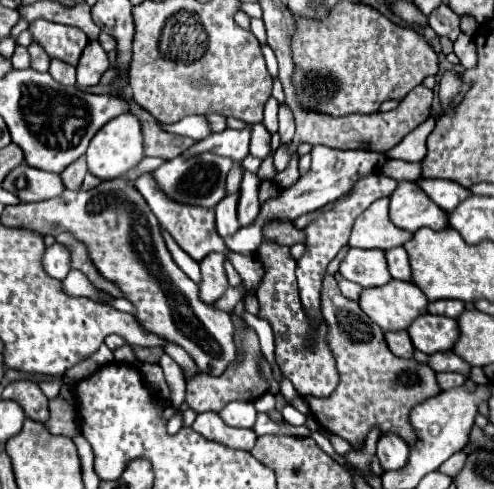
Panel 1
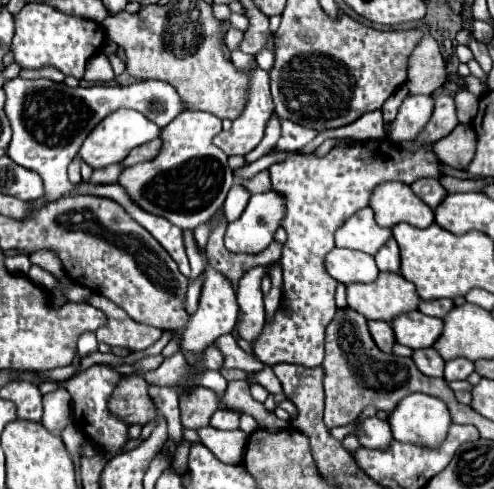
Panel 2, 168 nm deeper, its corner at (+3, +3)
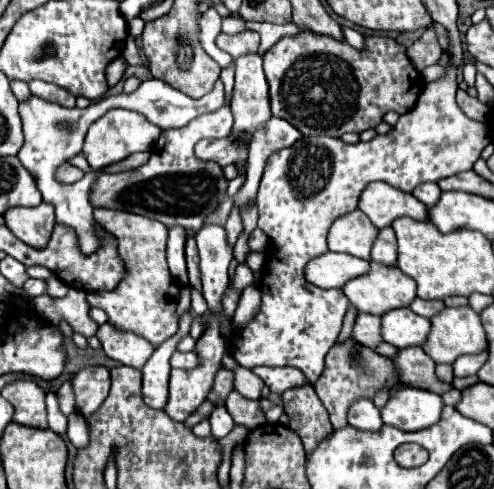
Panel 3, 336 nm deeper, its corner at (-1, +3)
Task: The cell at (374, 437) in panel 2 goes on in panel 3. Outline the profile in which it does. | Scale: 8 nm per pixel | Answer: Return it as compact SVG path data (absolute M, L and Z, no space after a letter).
M360 398L350 406L348 424L356 430L366 430L366 432L374 432L384 426L380 410L376 410L372 400L366 400L366 398Z

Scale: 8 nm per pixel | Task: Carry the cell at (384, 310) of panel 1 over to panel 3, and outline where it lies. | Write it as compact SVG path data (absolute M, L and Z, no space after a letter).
M370 262L370 266L372 266L372 270L368 272L368 276L364 274L360 278L354 278L354 280L346 282L346 286L342 288L344 294L348 296L350 304L358 312L384 316L390 310L404 308L404 306L412 304L412 300L416 298L416 282L412 282L412 278L402 274L402 270L398 266L380 266L376 262Z

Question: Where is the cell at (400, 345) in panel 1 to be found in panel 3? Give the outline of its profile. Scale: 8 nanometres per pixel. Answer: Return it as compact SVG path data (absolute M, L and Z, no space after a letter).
M358 314L356 324L354 324L354 332L352 332L354 340L376 348L382 344L382 334L380 334L380 316L372 316L372 314Z

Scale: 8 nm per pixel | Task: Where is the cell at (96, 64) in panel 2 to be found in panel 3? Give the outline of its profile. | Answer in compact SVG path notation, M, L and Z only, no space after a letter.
M116 58L114 62L110 62L110 66L106 68L106 80L108 80L108 86L114 86L118 84L118 80L122 78L126 70L126 64L124 64L124 58Z

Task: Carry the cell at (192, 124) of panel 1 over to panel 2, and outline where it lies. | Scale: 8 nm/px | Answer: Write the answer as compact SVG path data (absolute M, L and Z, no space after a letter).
M120 108L112 114L108 114L108 118L104 118L104 122L100 122L100 126L96 126L96 130L92 130L92 134L88 134L88 138L84 140L84 144L80 148L80 158L92 168L106 168L110 164L122 162L132 148L158 138L160 132L162 130L154 122L148 122L148 118L144 118L140 112Z

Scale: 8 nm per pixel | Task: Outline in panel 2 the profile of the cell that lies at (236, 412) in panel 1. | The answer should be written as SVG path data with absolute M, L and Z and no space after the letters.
M216 410L214 416L210 418L210 424L212 428L218 428L218 430L236 430L240 424L240 416L238 412L232 412L232 410Z

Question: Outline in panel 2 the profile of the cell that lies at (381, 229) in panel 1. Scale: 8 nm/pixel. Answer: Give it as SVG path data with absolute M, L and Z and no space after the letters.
M362 208L336 230L334 240L338 248L376 254L390 236L392 230L378 226L374 222L374 212L370 208Z

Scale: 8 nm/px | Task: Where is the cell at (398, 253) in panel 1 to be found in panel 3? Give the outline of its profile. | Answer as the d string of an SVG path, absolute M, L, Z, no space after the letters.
M382 228L376 244L372 246L372 262L384 264L384 266L394 266L398 256L398 244L396 244L396 234L392 228Z

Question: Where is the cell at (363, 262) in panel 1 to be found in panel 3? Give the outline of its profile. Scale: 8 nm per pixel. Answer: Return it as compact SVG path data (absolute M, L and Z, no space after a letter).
M326 252L306 266L308 282L318 288L342 288L348 280L368 274L370 262L338 252Z

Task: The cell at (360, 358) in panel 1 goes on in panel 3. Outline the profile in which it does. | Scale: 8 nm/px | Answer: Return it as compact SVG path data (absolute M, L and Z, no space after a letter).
M350 336L346 342L336 342L330 348L330 352L326 356L324 372L318 378L318 382L314 384L314 390L320 396L322 404L326 406L332 426L336 430L340 430L348 424L348 410L350 410L352 402L356 402L360 398L372 400L382 388L394 388L398 384L400 384L400 374L398 374L398 368L394 366L394 360L380 356L378 352L374 352L368 346L358 344Z

